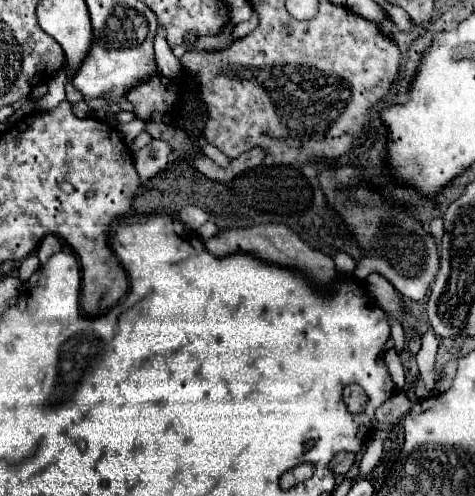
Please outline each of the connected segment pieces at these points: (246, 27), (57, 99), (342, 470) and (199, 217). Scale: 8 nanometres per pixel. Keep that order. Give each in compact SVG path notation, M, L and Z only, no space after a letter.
M254 12L254 14L250 16L250 20L246 20L246 22L238 24L238 26L234 28L234 38L240 38L240 36L246 36L246 34L250 34L250 32L256 28L256 24L258 24L258 14Z
M60 70L50 82L48 82L48 94L36 102L36 108L40 112L46 112L46 110L52 110L54 106L58 106L60 102L66 100L64 96L64 84L66 84L66 70Z
M340 452L340 454L334 456L334 460L328 466L330 466L330 470L334 474L346 474L352 468L354 460L356 460L356 454L352 454L352 452Z
M188 206L188 208L184 208L182 212L180 212L180 222L184 224L184 226L188 226L188 230L192 230L192 232L196 232L210 216L202 210L202 208L198 208L198 206Z

